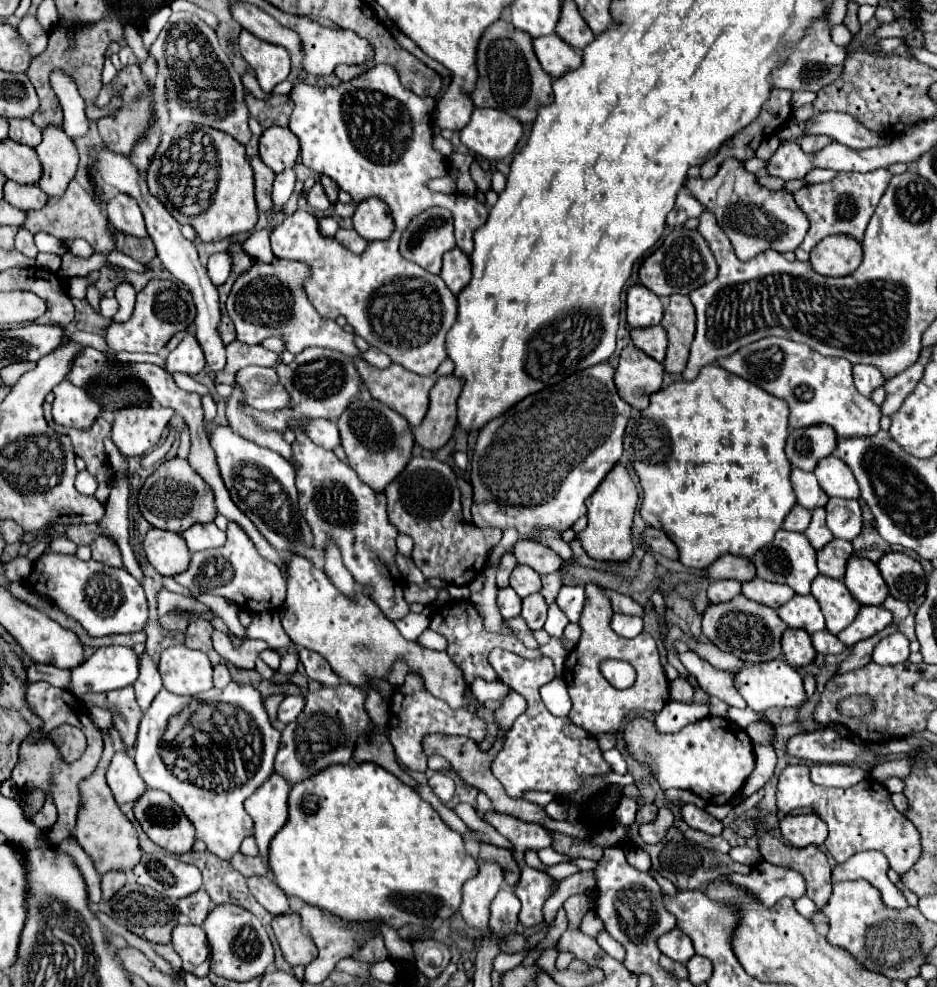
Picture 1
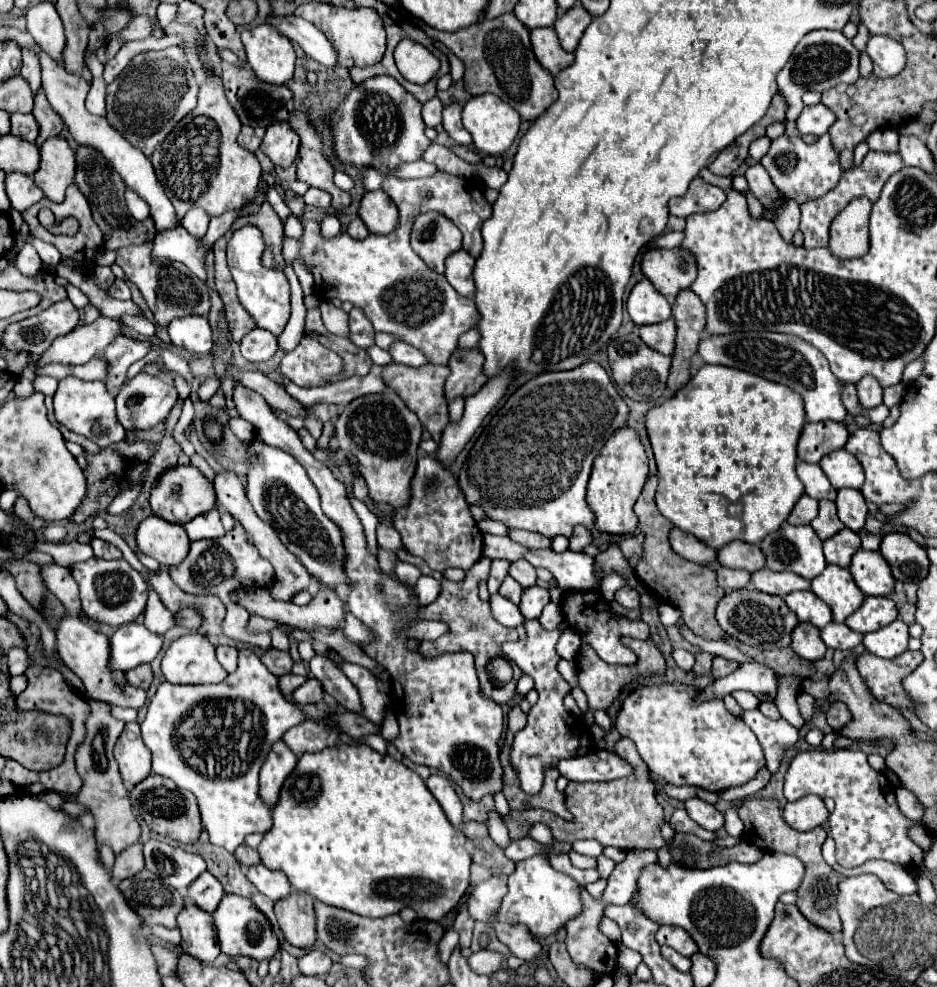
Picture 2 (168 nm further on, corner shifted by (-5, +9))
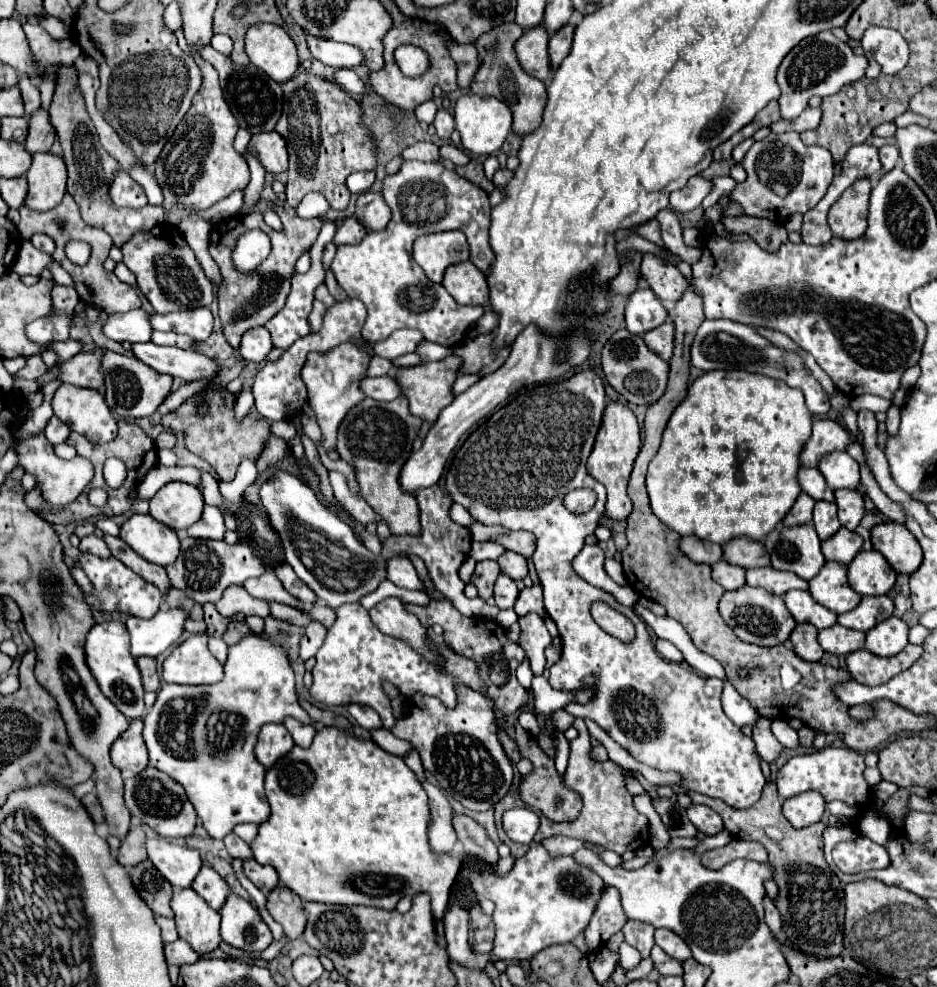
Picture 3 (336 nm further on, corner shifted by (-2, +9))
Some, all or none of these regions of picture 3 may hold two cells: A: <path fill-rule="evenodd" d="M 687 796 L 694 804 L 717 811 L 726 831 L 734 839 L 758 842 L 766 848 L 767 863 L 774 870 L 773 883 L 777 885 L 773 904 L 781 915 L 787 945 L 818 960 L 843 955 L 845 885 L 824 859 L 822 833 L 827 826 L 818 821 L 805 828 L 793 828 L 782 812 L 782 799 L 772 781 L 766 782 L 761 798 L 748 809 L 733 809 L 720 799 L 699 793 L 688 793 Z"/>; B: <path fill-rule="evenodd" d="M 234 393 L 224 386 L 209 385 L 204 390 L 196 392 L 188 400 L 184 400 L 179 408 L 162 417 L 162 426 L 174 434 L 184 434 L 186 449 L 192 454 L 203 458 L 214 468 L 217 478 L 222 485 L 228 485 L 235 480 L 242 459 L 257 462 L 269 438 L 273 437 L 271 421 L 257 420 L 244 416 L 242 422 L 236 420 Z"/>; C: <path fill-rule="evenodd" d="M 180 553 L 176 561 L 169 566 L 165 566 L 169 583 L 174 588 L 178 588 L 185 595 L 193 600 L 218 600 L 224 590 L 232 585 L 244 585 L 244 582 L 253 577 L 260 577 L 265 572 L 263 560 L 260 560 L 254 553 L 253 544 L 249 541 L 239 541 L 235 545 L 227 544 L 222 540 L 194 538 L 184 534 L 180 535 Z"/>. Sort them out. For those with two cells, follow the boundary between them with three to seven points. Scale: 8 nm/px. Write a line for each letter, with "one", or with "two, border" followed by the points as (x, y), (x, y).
A: one
B: one
C: one

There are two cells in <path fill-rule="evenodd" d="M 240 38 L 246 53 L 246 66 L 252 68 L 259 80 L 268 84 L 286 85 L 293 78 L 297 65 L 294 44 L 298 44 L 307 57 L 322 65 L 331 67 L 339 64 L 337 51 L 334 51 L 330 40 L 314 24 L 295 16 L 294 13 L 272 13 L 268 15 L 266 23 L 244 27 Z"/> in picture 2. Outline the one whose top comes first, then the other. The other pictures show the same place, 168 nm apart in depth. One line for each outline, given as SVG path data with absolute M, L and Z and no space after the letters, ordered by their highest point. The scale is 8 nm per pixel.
M291 13L290 15L270 14L266 19L268 26L273 26L281 36L298 44L307 57L322 65L331 67L339 64L337 51L322 32L309 23Z
M262 23L244 27L240 38L246 53L245 64L252 68L259 80L268 84L286 85L293 78L294 68L297 65L294 43L278 34L273 26Z

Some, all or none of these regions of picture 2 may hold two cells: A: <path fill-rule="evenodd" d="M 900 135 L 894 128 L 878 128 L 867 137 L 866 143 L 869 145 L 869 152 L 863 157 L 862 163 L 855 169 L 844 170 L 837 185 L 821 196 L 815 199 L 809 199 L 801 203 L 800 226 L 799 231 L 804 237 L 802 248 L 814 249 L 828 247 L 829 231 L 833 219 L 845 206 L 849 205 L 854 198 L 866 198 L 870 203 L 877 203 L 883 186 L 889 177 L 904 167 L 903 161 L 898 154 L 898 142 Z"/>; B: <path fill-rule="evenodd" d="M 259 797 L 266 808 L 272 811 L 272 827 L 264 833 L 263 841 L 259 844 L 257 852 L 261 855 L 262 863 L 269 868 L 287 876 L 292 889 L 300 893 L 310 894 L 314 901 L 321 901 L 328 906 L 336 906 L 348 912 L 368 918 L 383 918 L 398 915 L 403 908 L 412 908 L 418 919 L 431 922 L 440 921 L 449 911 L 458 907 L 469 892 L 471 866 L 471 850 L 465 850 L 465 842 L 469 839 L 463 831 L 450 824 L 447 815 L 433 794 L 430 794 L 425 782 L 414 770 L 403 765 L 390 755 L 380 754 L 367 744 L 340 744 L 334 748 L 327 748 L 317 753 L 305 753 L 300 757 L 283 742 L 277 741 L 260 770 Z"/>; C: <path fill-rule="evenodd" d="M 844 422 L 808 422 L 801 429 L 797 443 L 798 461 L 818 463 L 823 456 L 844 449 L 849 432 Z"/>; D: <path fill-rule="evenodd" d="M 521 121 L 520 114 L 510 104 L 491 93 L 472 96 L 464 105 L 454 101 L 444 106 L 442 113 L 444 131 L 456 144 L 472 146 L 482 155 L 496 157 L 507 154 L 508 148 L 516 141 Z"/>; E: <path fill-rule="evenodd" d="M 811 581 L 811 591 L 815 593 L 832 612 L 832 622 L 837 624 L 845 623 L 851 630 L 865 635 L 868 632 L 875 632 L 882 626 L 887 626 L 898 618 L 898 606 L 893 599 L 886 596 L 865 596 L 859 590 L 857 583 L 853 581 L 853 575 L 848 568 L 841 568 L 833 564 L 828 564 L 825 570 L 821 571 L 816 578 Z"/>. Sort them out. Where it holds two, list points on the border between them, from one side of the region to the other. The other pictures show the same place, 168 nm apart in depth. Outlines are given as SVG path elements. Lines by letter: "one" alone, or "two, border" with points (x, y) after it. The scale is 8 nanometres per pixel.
A: two, border (870, 150), (884, 150), (897, 152)
B: two, border (298, 757), (294, 768), (282, 784), (278, 800), (272, 811)
C: one
D: two, border (463, 105), (461, 122), (471, 138), (472, 145)
E: two, border (866, 597), (844, 620), (845, 622)

